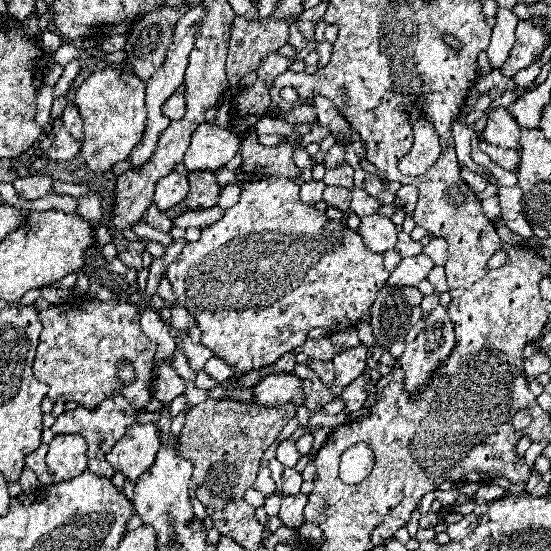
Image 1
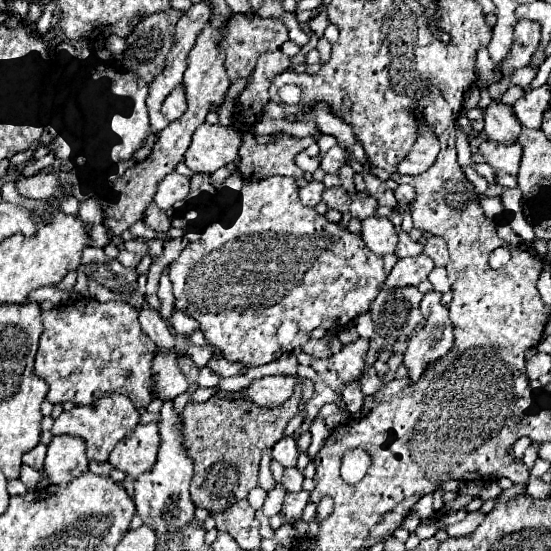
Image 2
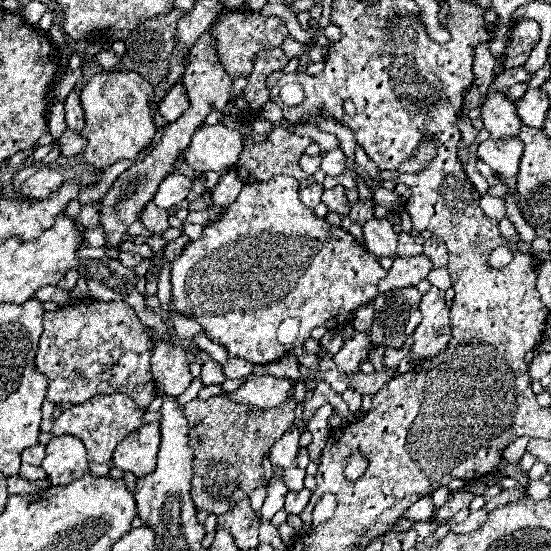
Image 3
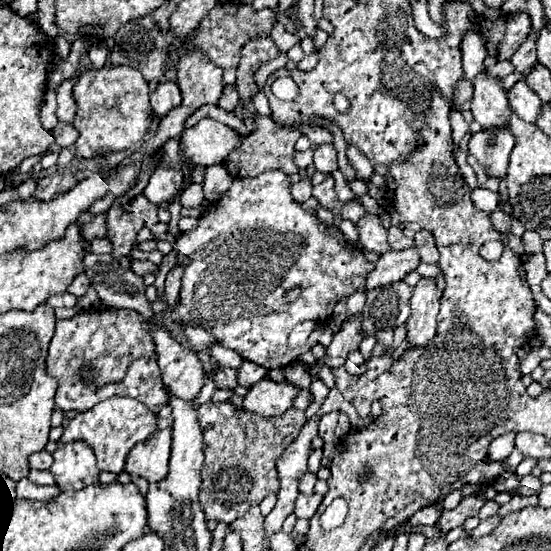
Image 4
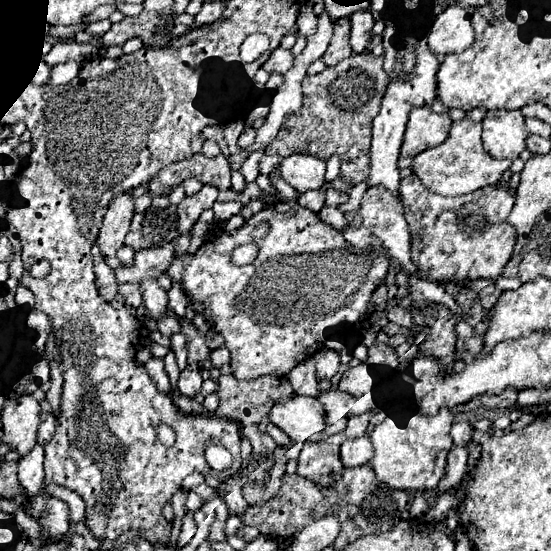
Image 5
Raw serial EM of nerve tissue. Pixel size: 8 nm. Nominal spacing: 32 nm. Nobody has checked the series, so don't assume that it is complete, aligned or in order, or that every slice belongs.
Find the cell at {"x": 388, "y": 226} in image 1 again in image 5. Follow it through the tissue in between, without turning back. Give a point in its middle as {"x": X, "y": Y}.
{"x": 155, "y": 299}

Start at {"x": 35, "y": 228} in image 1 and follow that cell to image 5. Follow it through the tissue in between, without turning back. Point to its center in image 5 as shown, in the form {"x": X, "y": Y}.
{"x": 547, "y": 305}

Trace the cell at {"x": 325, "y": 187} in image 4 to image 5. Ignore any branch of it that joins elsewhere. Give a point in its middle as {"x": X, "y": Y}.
{"x": 198, "y": 352}

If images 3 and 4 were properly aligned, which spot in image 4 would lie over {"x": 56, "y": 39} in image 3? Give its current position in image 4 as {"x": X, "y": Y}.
{"x": 46, "y": 33}

